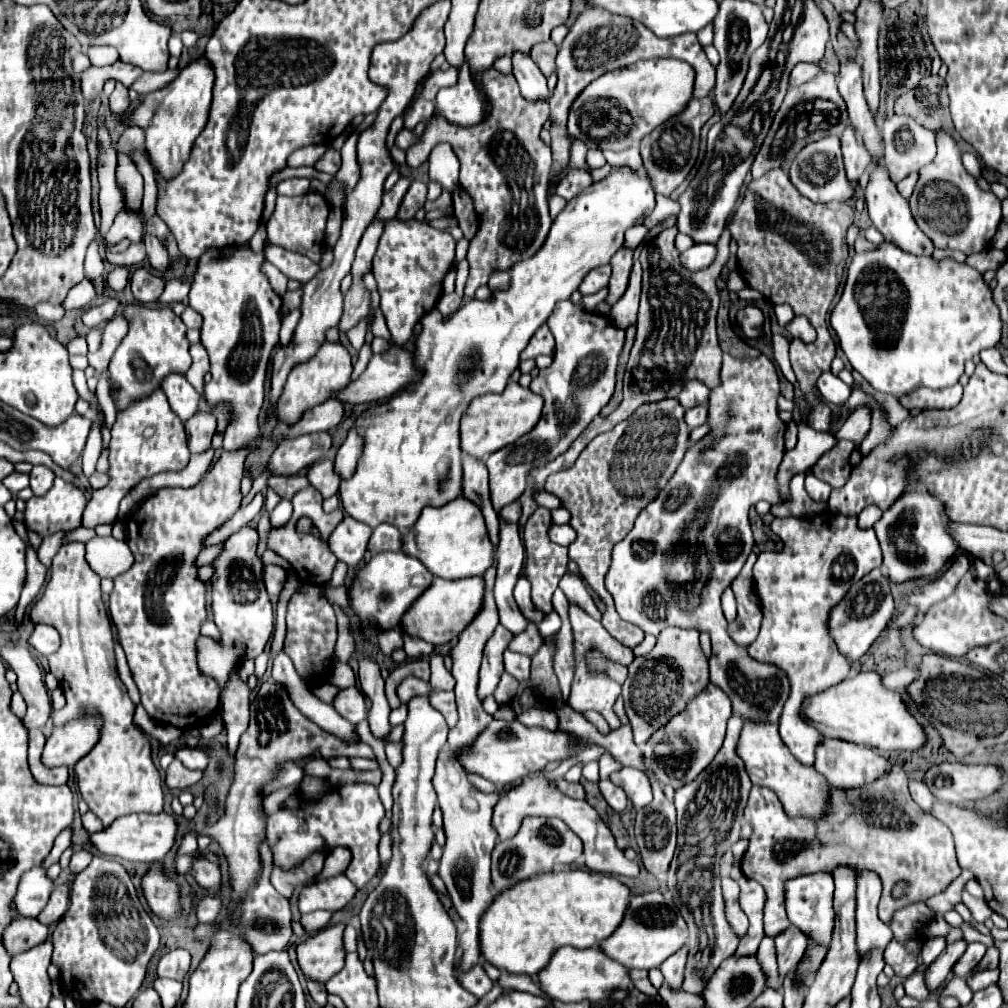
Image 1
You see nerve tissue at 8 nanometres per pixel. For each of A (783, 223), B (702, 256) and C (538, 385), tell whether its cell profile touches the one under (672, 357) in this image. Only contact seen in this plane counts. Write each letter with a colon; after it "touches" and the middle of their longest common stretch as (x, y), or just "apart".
A: touches (729, 231)
B: touches (696, 270)
C: touches (567, 449)

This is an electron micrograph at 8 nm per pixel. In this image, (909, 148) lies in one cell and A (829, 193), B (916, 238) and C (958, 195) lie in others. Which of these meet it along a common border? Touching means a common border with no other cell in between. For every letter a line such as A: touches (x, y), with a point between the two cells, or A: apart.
A: apart
B: touches (887, 173)
C: touches (935, 155)

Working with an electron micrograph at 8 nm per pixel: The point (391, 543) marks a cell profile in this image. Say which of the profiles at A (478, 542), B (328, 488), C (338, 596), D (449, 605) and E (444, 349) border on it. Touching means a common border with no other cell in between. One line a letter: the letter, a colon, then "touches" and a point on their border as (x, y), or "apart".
A: touches (400, 540)
B: apart
C: apart
D: apart
E: touches (390, 523)

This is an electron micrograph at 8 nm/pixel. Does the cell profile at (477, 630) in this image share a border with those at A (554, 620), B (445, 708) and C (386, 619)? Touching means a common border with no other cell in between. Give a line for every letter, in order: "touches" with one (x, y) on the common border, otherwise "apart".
A: apart
B: touches (456, 709)
C: apart

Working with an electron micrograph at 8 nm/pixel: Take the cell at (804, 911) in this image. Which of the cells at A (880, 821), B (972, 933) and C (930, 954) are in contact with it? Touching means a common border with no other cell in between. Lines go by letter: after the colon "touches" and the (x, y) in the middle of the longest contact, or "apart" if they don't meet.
A: touches (792, 878)
B: apart
C: apart

